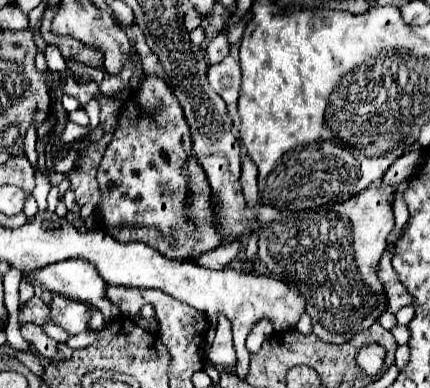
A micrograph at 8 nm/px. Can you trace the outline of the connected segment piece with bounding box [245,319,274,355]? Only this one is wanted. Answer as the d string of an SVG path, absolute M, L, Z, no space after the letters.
M263 319L253 330L249 333L246 339L246 349L249 354L256 354L262 343L268 340L274 333L274 328L270 320Z

